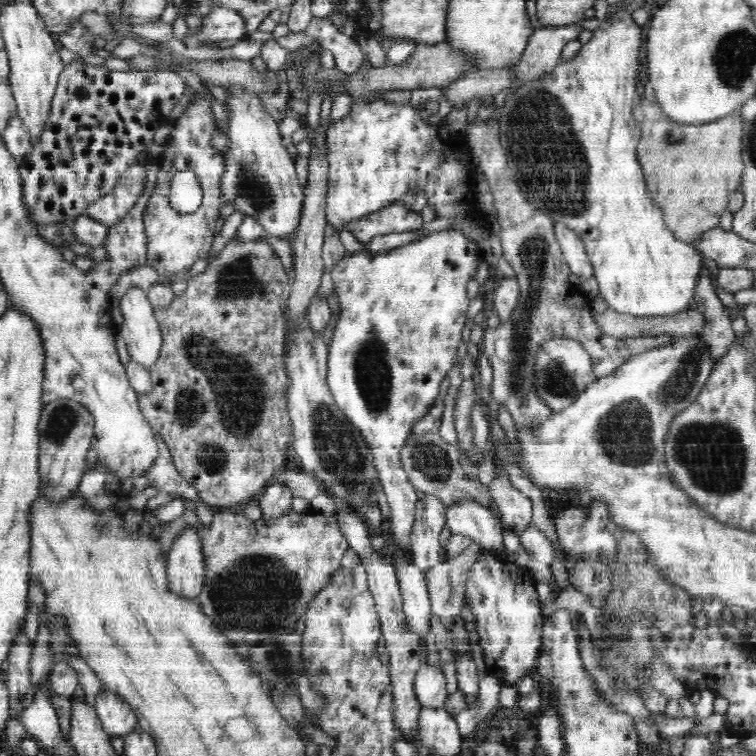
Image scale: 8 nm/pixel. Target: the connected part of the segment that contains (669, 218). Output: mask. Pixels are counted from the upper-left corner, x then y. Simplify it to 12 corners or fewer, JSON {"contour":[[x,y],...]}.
{"contour":[[649,92],[637,159],[690,244],[741,190],[742,115],[676,123]]}

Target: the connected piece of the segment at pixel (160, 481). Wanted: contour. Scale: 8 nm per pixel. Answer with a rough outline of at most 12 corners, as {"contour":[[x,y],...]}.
{"contour":[[162,437],[156,468],[146,476],[150,486],[182,499],[197,499],[194,490],[172,464],[172,456]]}

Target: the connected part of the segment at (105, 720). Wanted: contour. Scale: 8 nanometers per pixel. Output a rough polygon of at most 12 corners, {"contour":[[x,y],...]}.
{"contour":[[116,693],[94,702],[103,730],[124,737],[138,729],[136,713]]}

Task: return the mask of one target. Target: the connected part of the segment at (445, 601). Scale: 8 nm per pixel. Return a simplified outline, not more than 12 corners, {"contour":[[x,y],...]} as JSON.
{"contour":[[473,541],[424,572],[431,611],[447,629],[471,566],[490,550]]}

